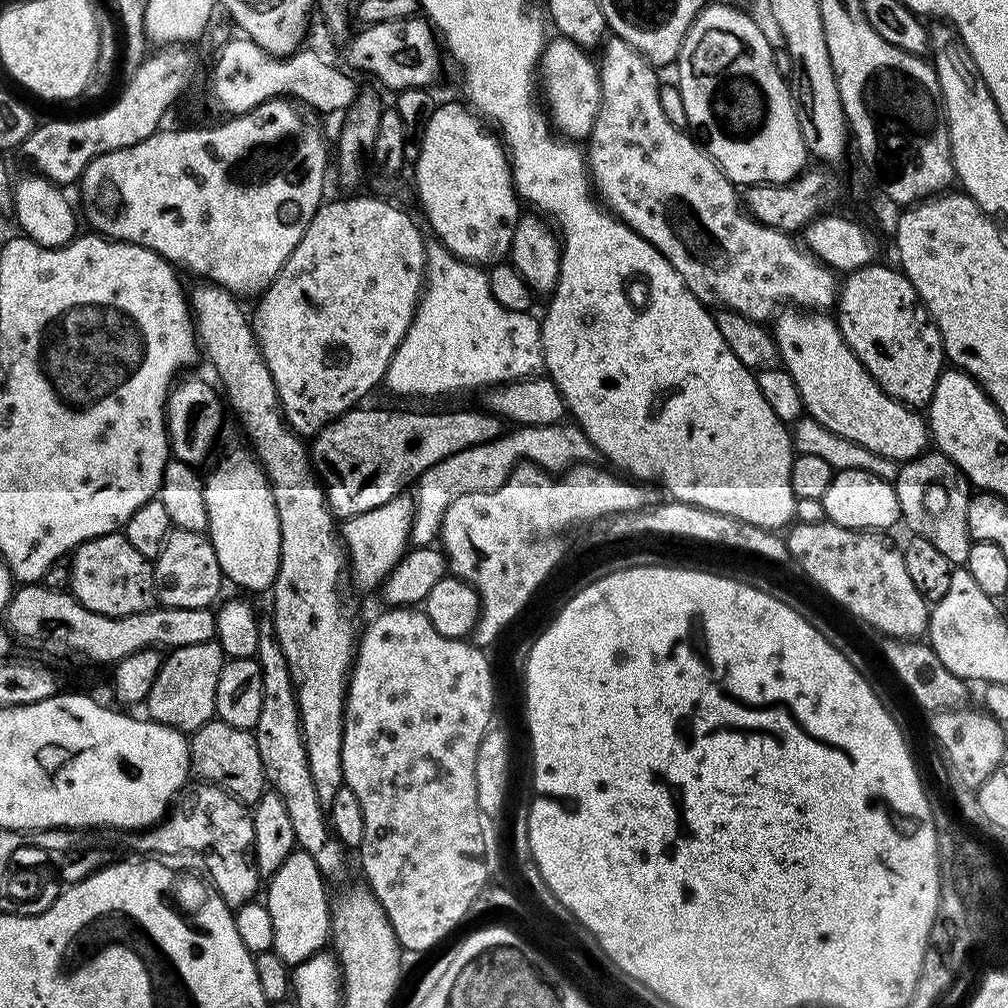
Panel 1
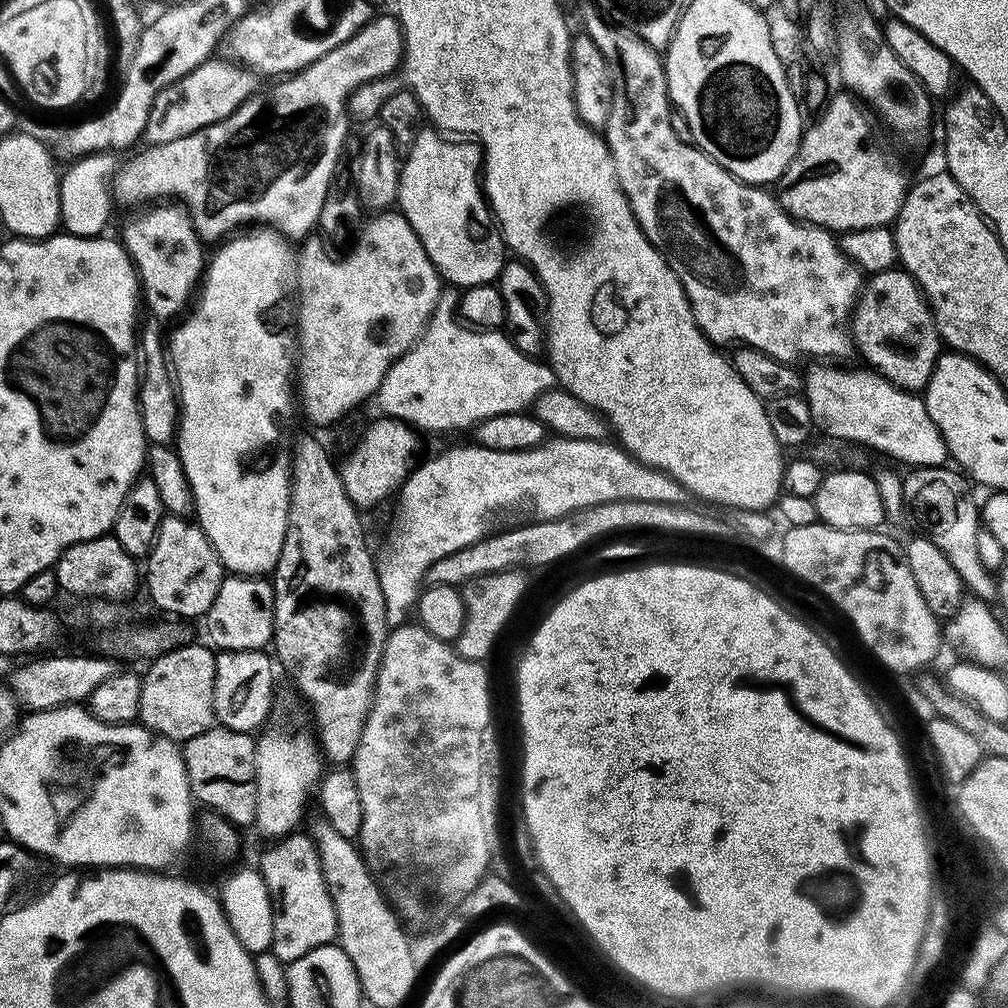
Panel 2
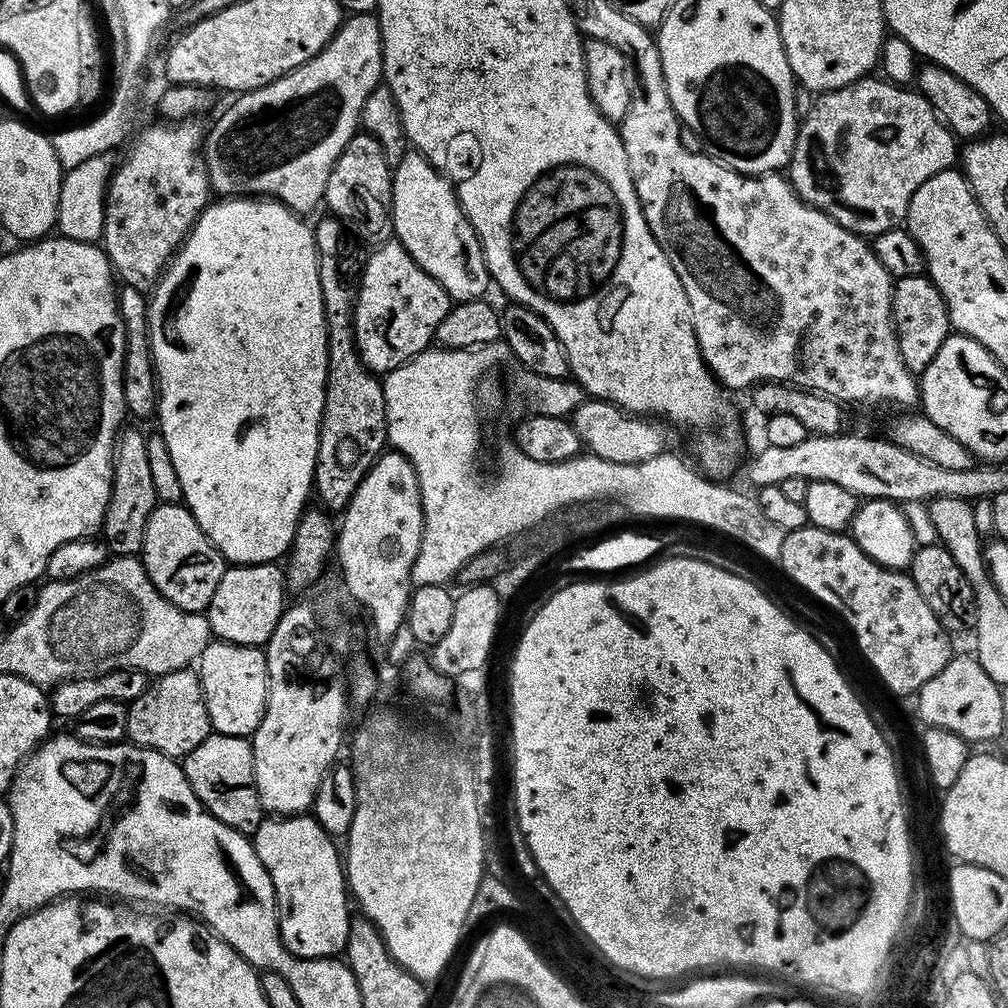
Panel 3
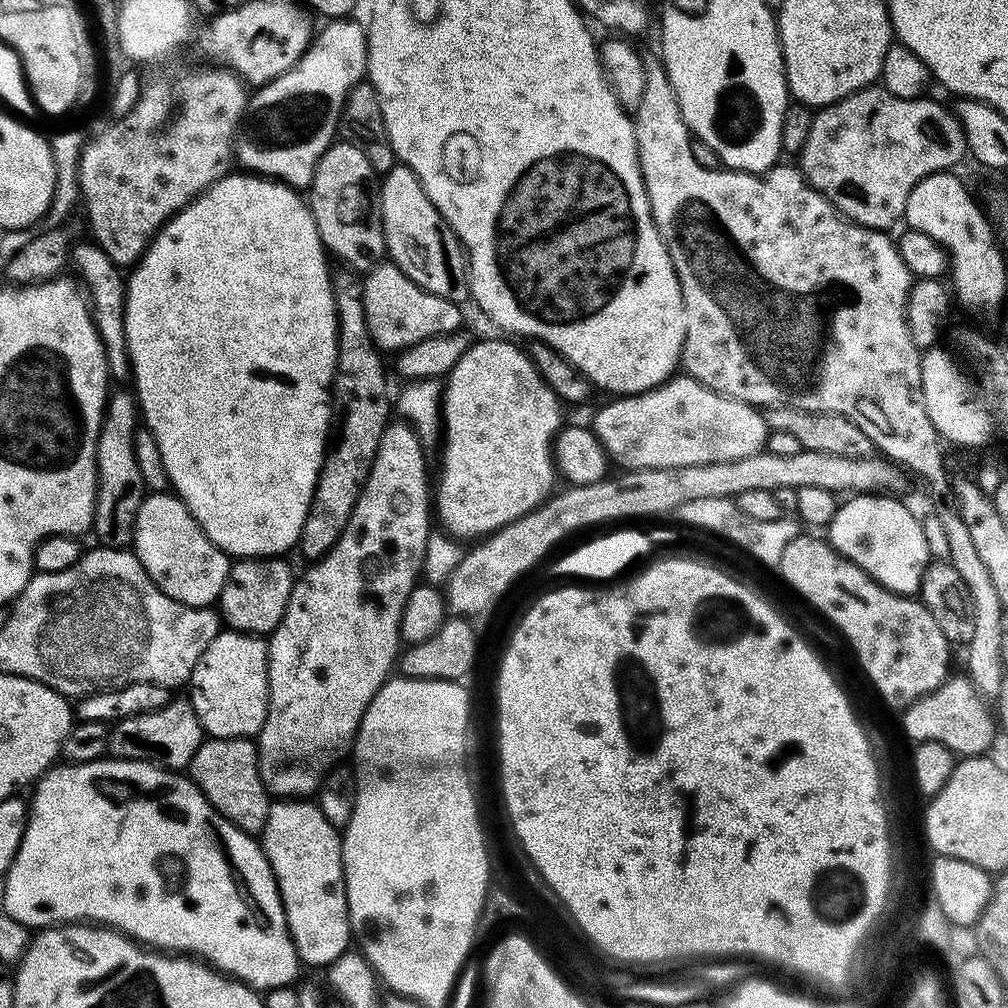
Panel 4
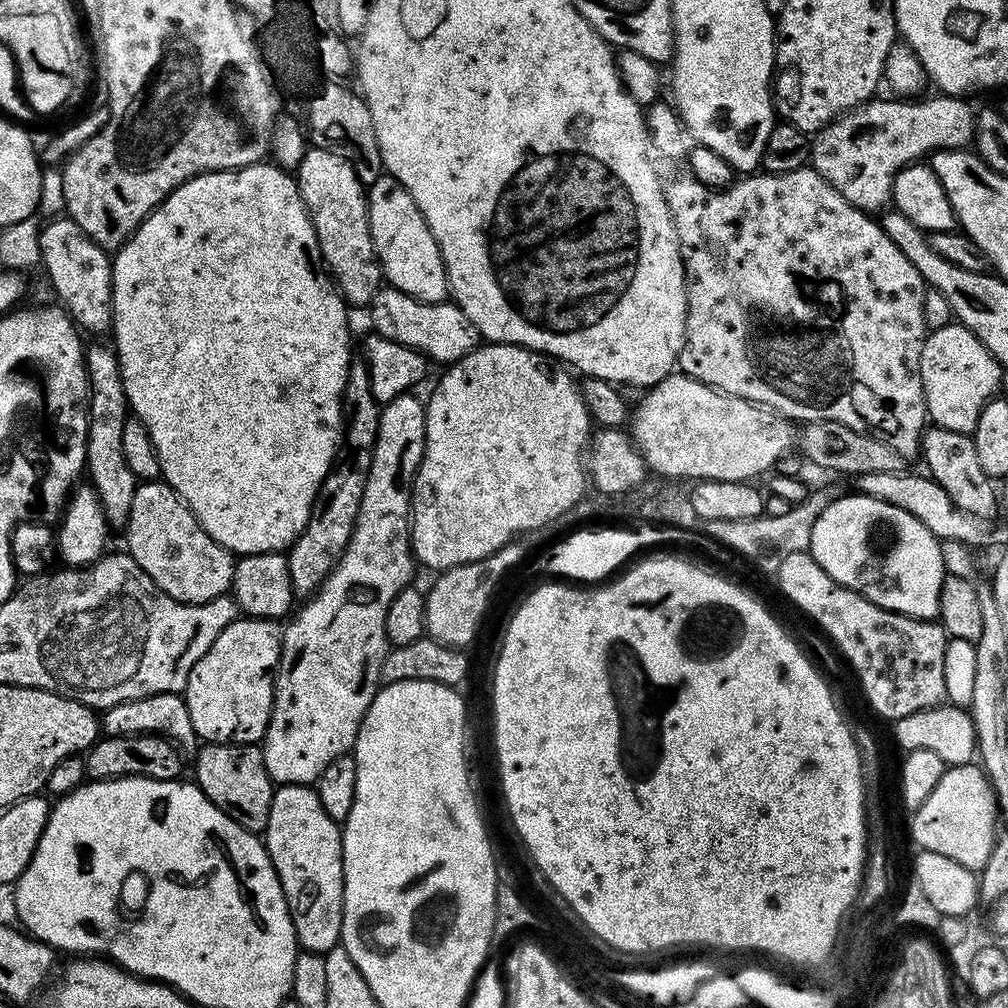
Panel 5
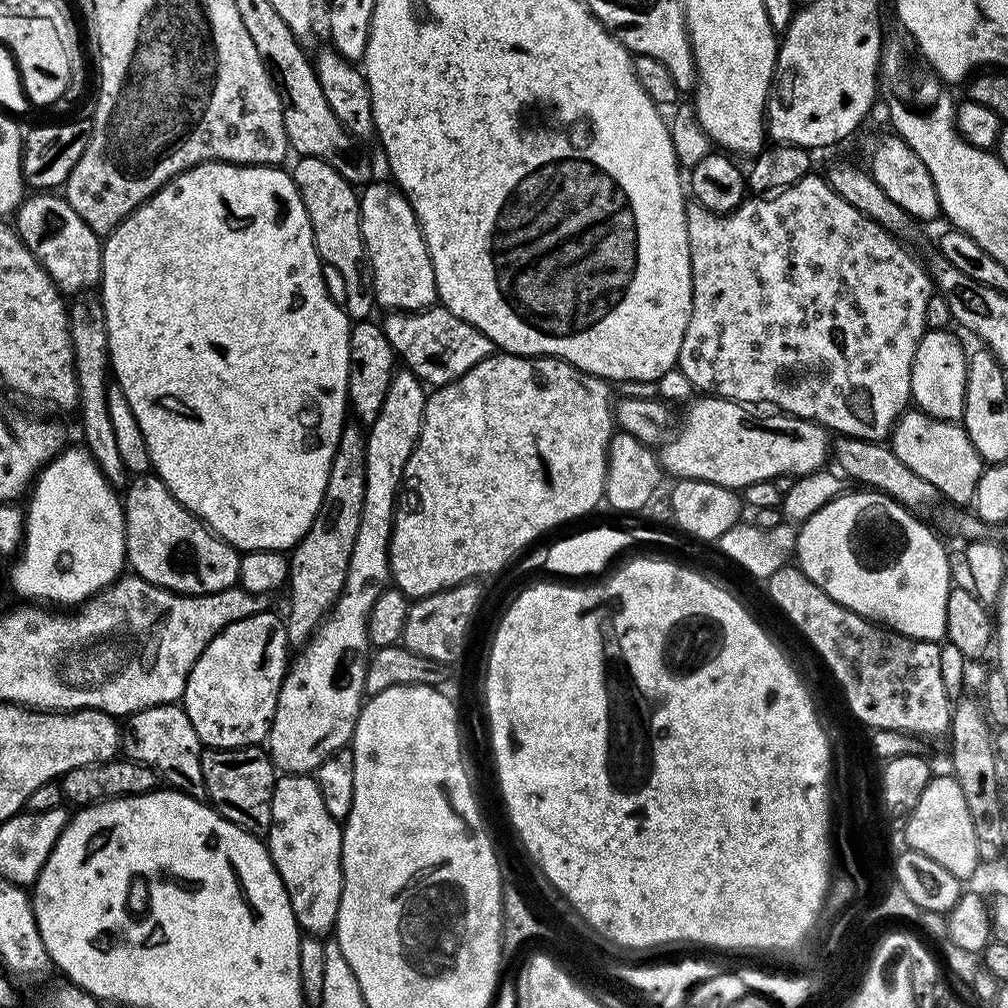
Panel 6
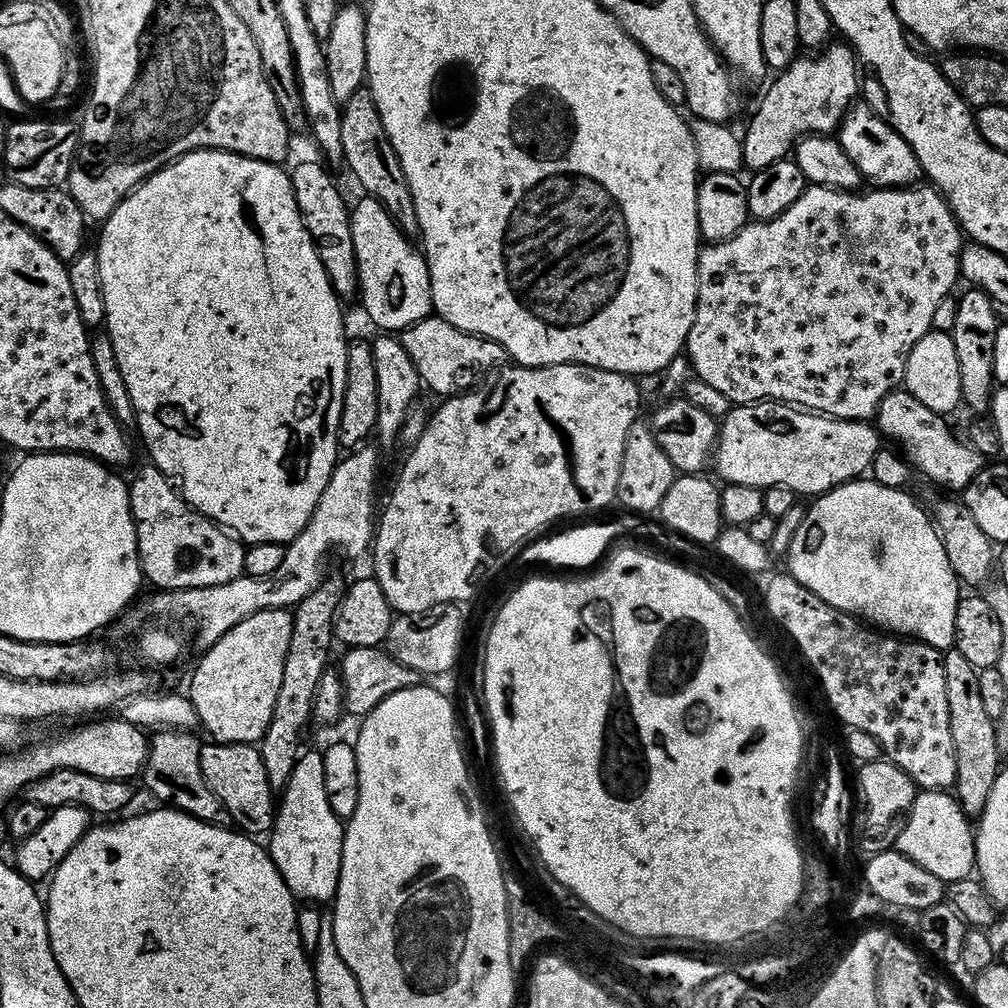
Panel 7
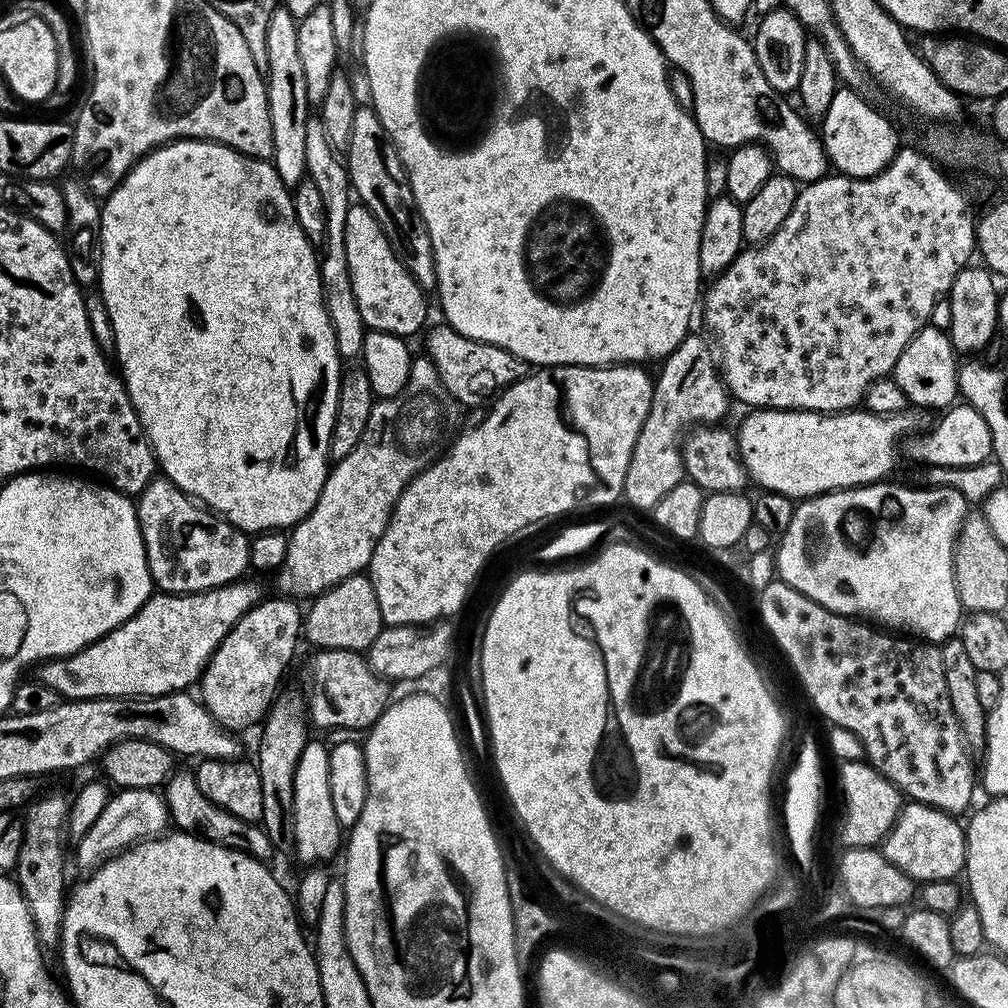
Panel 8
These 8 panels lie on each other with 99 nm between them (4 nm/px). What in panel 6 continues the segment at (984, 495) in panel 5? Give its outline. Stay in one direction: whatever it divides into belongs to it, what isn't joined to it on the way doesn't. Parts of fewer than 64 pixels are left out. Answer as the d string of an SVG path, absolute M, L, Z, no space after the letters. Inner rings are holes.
M905 410L892 426L890 447L904 465L914 470L914 474L926 478L926 482L930 482L945 501L949 500L952 504L973 503L986 463L967 437L963 423L934 418L919 410Z

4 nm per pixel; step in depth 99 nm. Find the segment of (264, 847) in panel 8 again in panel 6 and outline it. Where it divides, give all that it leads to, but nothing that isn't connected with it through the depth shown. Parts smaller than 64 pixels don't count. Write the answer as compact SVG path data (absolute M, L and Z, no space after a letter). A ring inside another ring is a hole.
M179 703L150 706L127 717L122 724L120 747L127 759L135 764L145 764L167 787L195 800L208 800L200 761L205 747L200 743L198 730L194 730L194 722L190 722L186 710Z

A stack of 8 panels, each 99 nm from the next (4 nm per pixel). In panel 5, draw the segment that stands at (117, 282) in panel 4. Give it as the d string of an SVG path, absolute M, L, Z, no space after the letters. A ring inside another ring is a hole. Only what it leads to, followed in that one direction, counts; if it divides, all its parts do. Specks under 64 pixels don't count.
M52 218L40 229L42 271L51 284L55 299L85 333L112 331L112 262L109 253L67 218Z

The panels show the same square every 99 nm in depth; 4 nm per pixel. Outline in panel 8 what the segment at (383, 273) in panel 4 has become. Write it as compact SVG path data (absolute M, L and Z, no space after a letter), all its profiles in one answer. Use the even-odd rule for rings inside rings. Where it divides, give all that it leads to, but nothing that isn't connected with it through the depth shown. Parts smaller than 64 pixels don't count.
M446 323L437 324L437 328L427 329L429 332L426 355L434 362L446 390L450 390L452 397L465 409L476 408L484 403L487 405L514 382L528 375L529 365L504 348L466 338Z

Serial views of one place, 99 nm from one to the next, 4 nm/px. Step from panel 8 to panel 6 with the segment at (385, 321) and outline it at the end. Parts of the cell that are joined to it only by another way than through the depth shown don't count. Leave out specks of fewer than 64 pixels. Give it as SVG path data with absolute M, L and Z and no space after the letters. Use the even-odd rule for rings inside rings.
M373 182L359 193L360 225L366 264L370 269L370 291L384 310L419 312L437 303L434 266L418 218L395 183Z

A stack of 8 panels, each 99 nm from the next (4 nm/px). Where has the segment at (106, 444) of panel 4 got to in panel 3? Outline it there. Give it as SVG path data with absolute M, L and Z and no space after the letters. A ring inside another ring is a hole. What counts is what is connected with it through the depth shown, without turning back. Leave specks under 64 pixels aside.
M121 427L112 454L112 489L106 506L102 540L112 556L136 556L144 541L146 522L158 503L146 455L148 436L136 428Z

